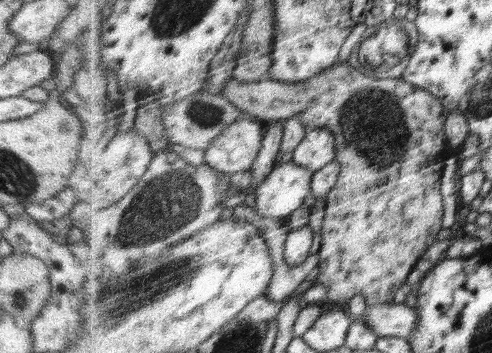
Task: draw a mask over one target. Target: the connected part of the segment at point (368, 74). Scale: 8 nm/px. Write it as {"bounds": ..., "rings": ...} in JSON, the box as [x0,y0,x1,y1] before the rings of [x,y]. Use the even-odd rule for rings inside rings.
{"bounds":[222,63,456,306],"rings":[[[340,63],[334,67],[327,68],[323,73],[299,83],[289,83],[288,81],[277,81],[271,79],[263,79],[256,82],[244,82],[233,78],[229,81],[228,86],[225,86],[222,95],[229,101],[232,101],[237,107],[240,107],[249,116],[264,122],[273,120],[289,119],[296,115],[301,115],[300,120],[308,127],[329,128],[335,132],[337,138],[337,160],[341,162],[342,172],[340,180],[337,182],[336,188],[332,193],[326,196],[326,218],[324,228],[321,231],[323,241],[319,254],[320,258],[320,275],[317,278],[317,283],[329,284],[330,294],[327,301],[343,303],[347,305],[355,295],[363,294],[366,298],[368,306],[374,306],[380,303],[393,302],[397,291],[401,289],[401,285],[406,283],[409,275],[413,273],[413,268],[425,253],[427,249],[434,243],[437,243],[437,235],[441,229],[447,226],[444,224],[445,219],[445,197],[443,193],[444,175],[446,161],[456,154],[456,150],[450,147],[449,134],[446,133],[446,123],[451,113],[451,109],[447,109],[446,105],[428,89],[417,87],[414,83],[409,83],[404,77],[401,78],[384,78],[380,79],[373,76],[375,70],[357,70],[349,63]]]}

